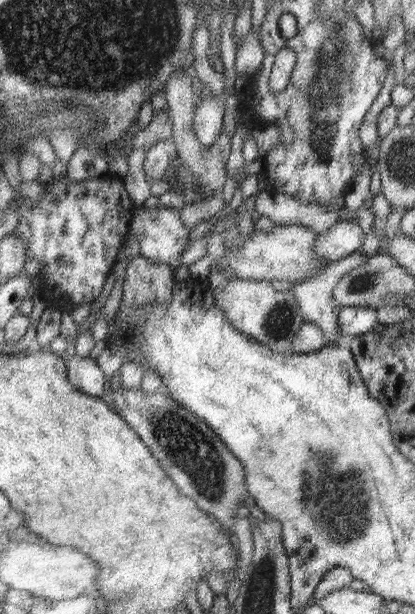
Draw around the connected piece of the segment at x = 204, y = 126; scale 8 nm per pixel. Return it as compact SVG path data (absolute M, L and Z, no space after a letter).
M224 87L224 98L220 99L213 95L202 99L201 104L195 111L195 123L194 130L197 132L197 137L201 143L204 143L208 148L212 148L222 130L224 130L224 102L226 102L227 95L225 94Z

